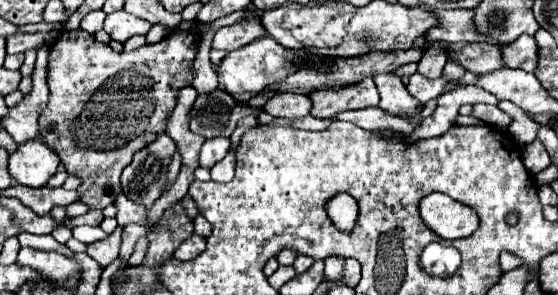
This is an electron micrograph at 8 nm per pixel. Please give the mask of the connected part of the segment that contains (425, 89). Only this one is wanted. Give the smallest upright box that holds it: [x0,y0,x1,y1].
[407,75,461,103]

